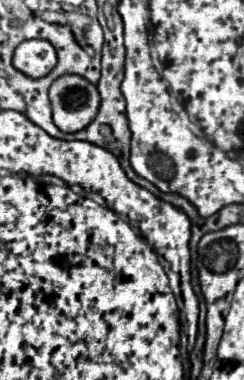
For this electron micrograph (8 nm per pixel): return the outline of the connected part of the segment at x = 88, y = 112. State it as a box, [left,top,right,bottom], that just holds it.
[49,75,99,133]

